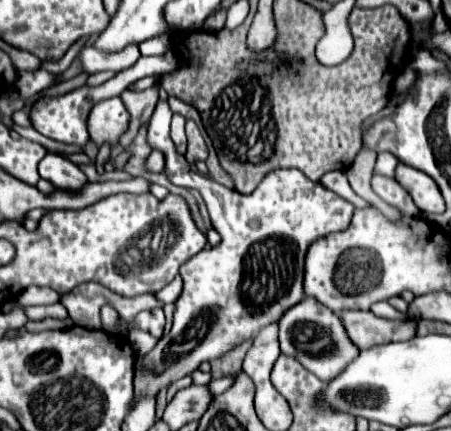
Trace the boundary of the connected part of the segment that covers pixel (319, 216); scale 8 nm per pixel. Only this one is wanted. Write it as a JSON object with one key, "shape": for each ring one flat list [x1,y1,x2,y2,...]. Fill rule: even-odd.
{"shape":[[158,100,148,128,148,142,164,152,166,174,172,184,198,188,212,214,212,228,222,236,222,242,182,264,184,290,176,300,172,330,148,354,140,354,142,366,134,376,132,408,138,400,154,398,174,380,188,376,202,362,220,358,260,328,278,322,304,296,302,268,308,246,320,236,346,230,354,212,350,202,320,182,308,180,300,170,274,170,248,196,226,188,194,172,186,158,176,154,170,140,170,120,168,102]]}

